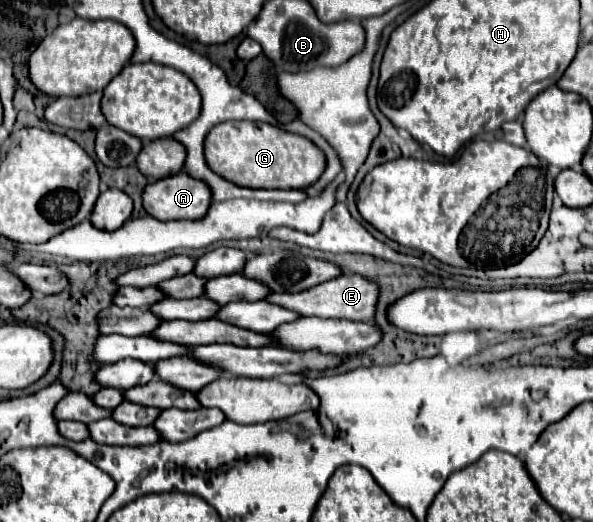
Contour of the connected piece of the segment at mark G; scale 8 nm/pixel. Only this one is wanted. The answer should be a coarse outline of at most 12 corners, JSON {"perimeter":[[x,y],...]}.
{"perimeter":[[224,122],[208,166],[248,188],[308,188],[324,152],[262,122]]}

